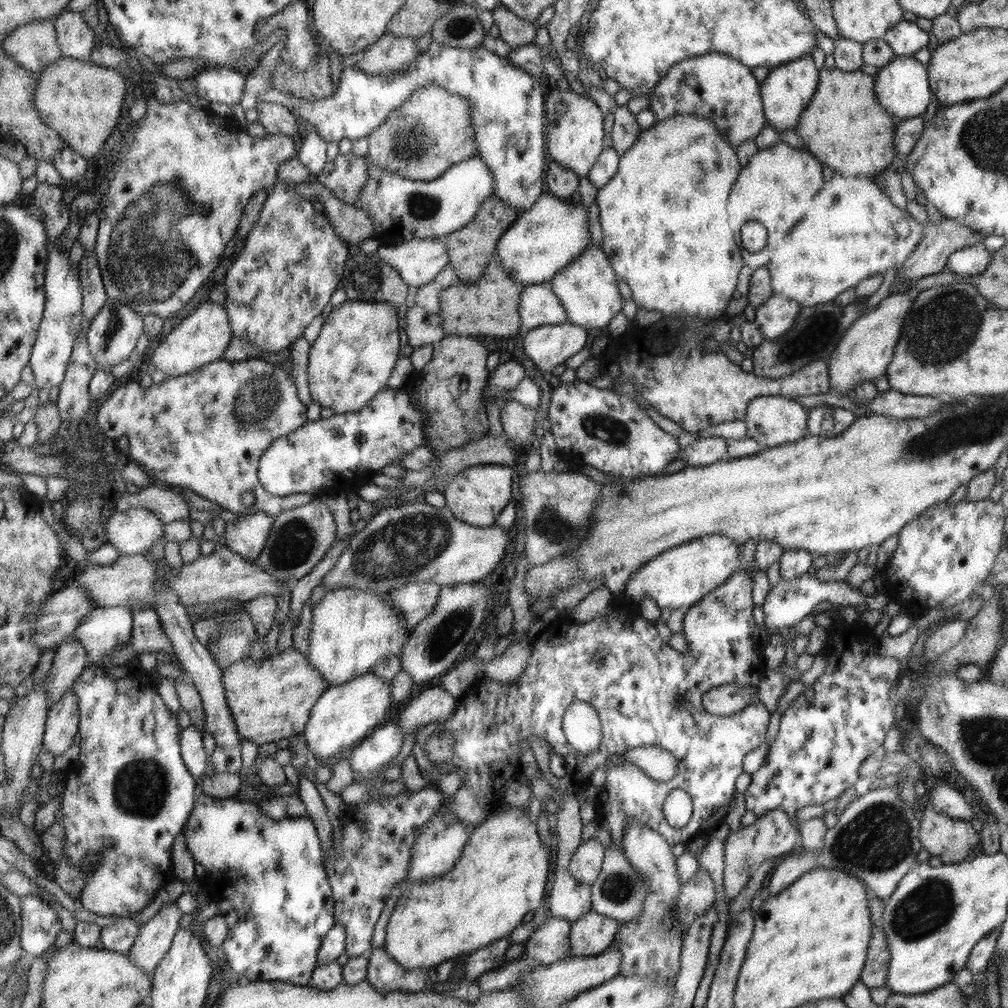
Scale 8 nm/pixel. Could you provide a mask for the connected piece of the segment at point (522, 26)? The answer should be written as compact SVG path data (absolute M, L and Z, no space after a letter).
M496 7L493 11L493 24L498 26L499 37L511 48L518 48L534 43L538 26L522 20L519 16L504 7Z

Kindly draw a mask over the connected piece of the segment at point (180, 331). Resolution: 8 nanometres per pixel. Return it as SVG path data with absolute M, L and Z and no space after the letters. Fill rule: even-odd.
M210 300L170 327L161 337L162 340L156 346L151 360L166 376L182 376L212 361L220 360L224 350L230 346L230 340L235 337L227 307Z

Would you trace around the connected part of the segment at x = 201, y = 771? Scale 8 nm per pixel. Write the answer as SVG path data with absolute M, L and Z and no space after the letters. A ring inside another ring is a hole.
M192 725L181 734L184 764L197 780L204 776L209 762L208 754L204 751L202 734L202 731Z

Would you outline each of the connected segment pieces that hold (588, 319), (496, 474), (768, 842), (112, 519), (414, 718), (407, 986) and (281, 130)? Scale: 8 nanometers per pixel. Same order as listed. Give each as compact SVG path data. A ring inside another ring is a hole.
M591 244L566 269L556 274L548 283L566 311L568 322L586 329L602 328L622 310L622 296L616 280L615 270L602 248Z
M498 463L488 465L478 465L475 467L468 467L460 475L457 475L448 483L448 487L443 490L442 494L445 496L445 508L450 509L450 512L458 518L458 520L464 521L467 525L475 527L491 527L496 522L500 512L504 510L507 504L510 504L512 498L512 466L500 465Z
M777 809L757 818L754 824L728 834L724 844L723 873L724 892L729 900L728 905L742 892L742 888L746 887L754 870L762 862L794 851L793 844L798 832L800 832L800 821L790 819L784 813L784 809Z
M143 506L115 512L108 517L107 523L103 526L106 533L105 542L109 542L119 552L120 557L146 553L158 539L162 538L163 526L153 512Z
M428 686L420 696L412 698L410 704L400 712L398 724L403 734L410 734L422 724L444 722L452 716L458 700L441 687Z
M386 947L371 949L367 954L368 967L365 980L380 993L406 991L419 993L426 986L426 969L408 970L392 960Z
M259 102L255 109L258 111L258 122L267 132L289 137L300 132L301 124L286 107L279 103Z

